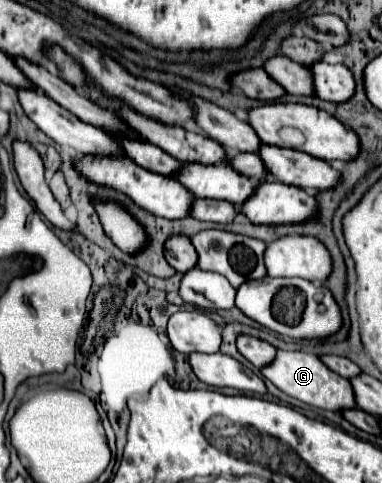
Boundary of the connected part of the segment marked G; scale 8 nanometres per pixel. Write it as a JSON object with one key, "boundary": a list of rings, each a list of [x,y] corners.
{"boundary":[[[277,351],[277,357],[271,365],[261,369],[263,377],[267,377],[279,391],[287,393],[289,397],[295,397],[307,405],[319,407],[319,409],[327,409],[327,411],[345,411],[351,407],[357,407],[355,403],[355,393],[353,387],[347,379],[343,379],[341,375],[335,375],[329,367],[325,367],[325,363],[311,355],[311,353],[303,353],[303,351]]]}

